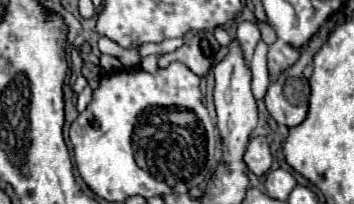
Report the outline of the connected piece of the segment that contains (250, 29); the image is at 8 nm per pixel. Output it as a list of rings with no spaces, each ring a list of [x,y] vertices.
[[[241,22],[237,26],[237,40],[241,42],[241,50],[245,50],[245,64],[249,66],[249,60],[253,56],[253,50],[259,42],[259,28],[253,22]]]

